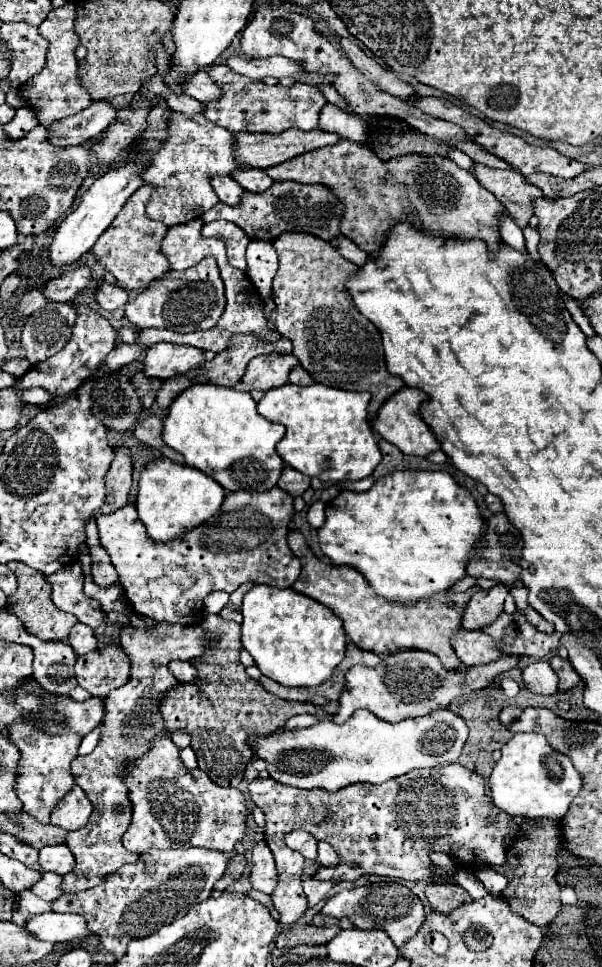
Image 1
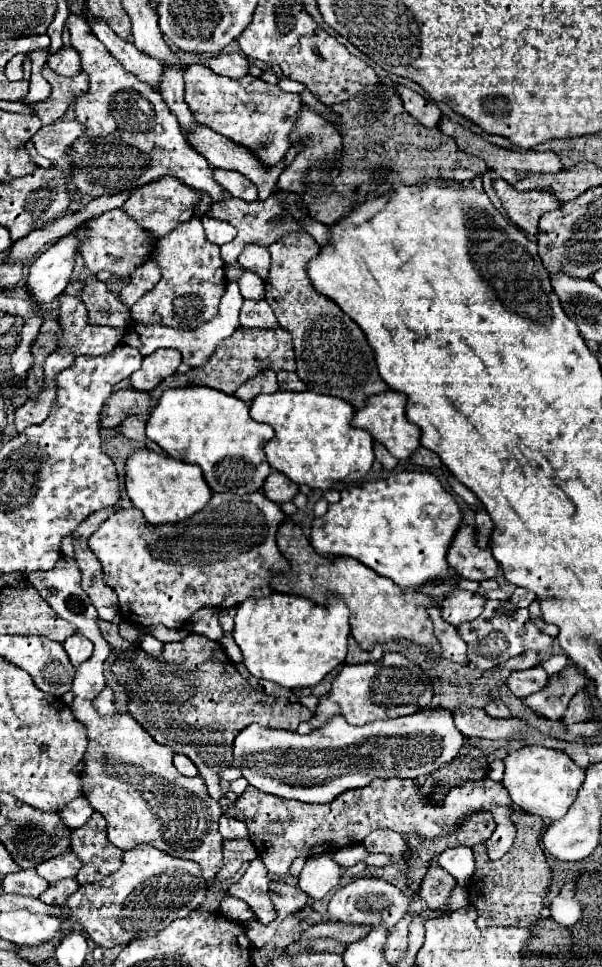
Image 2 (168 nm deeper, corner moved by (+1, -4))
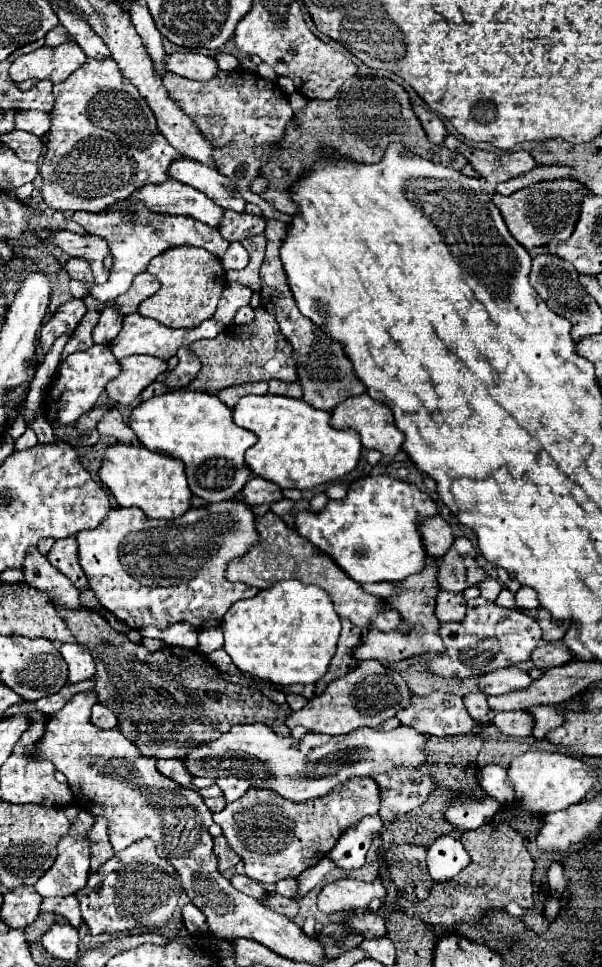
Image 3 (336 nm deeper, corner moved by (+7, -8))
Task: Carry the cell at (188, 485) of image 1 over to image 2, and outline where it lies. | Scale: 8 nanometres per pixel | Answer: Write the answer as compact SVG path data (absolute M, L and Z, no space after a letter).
M153 450L131 452L125 464L125 490L133 506L143 510L145 520L151 524L181 522L197 514L211 500L211 490L207 488L199 466L179 462L167 454L157 454Z

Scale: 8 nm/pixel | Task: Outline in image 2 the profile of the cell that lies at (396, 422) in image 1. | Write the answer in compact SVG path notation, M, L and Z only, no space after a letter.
M387 390L383 394L373 394L371 398L367 398L363 408L355 410L355 414L351 418L351 426L369 430L373 440L381 442L395 458L407 460L419 448L421 430L419 430L419 426L411 424L405 418L405 402L407 402L407 396L401 392L395 392L395 390Z

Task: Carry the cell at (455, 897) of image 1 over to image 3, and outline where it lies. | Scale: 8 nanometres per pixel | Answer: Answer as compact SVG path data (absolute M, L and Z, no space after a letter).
M401 844L391 846L385 852L385 862L389 874L395 880L401 896L409 902L421 902L429 896L431 886L435 884L427 872L427 850L423 846Z

